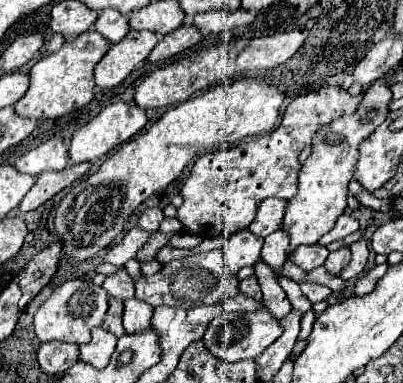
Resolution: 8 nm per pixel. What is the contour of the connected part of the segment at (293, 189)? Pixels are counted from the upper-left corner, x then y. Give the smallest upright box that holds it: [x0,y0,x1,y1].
[177,87,361,239]

